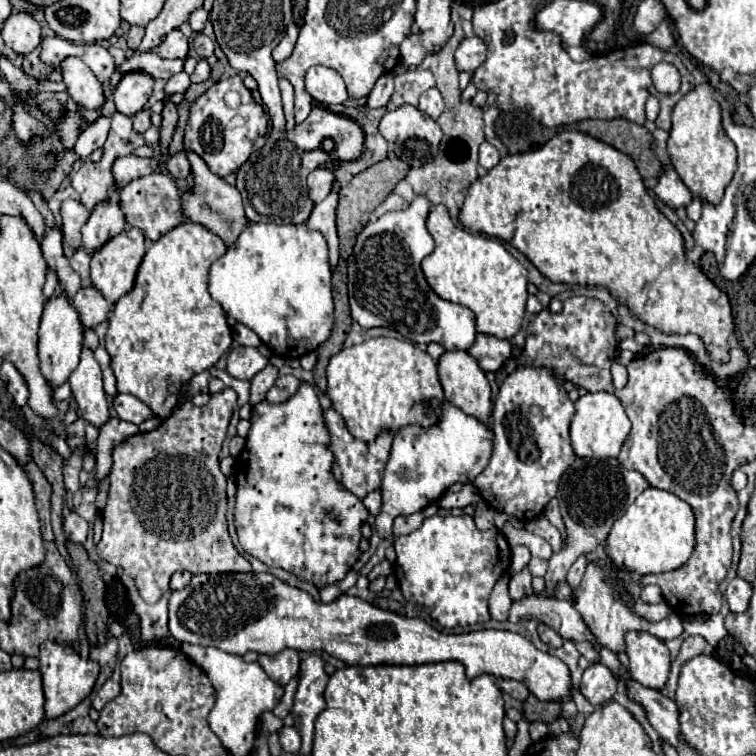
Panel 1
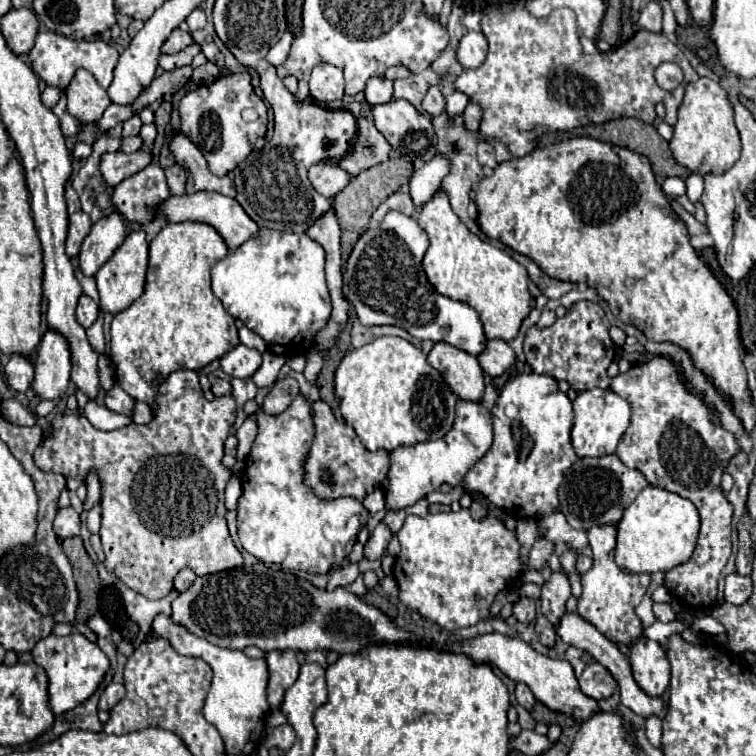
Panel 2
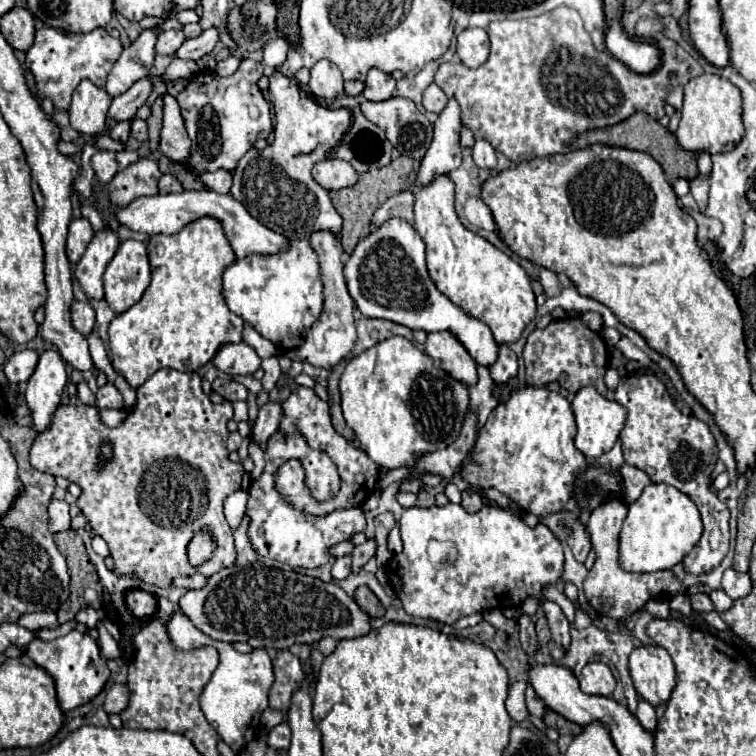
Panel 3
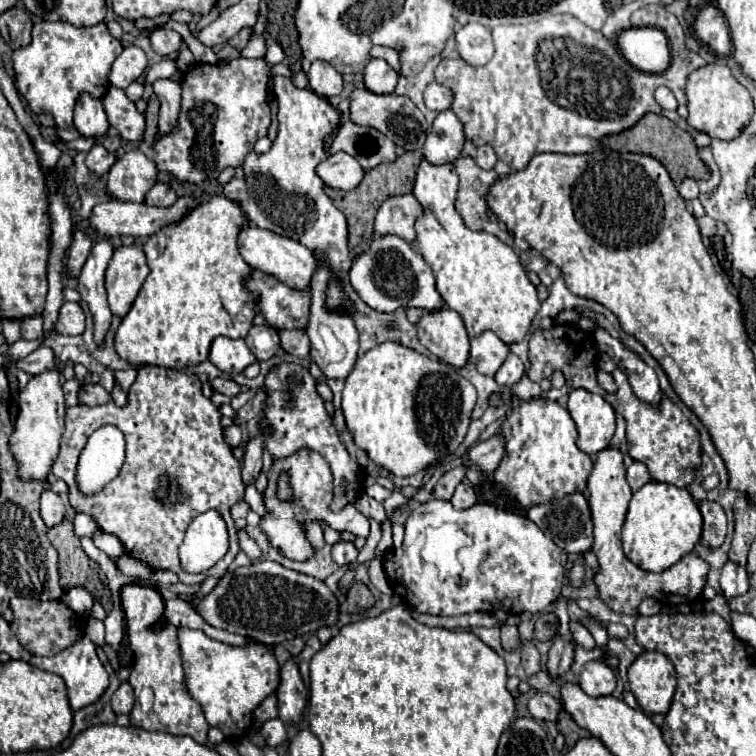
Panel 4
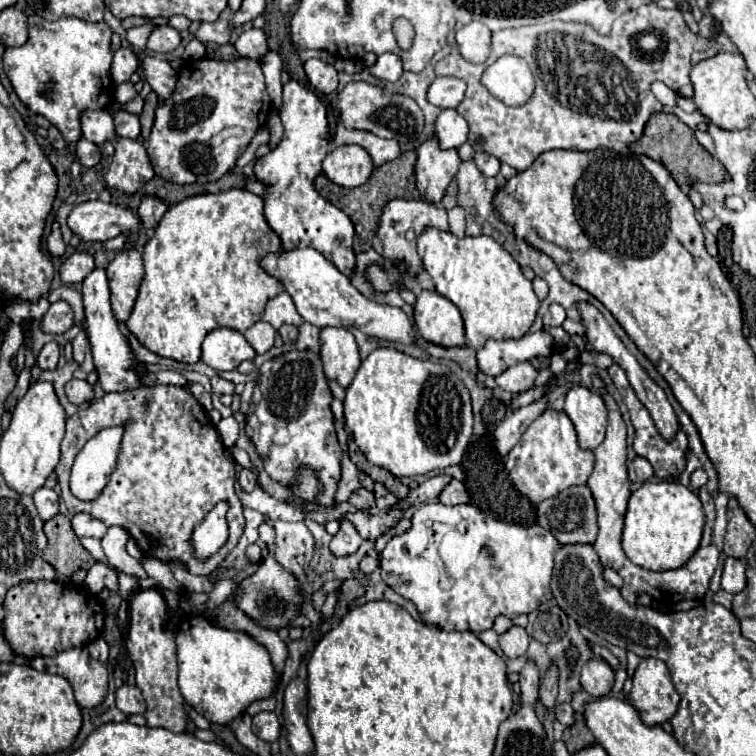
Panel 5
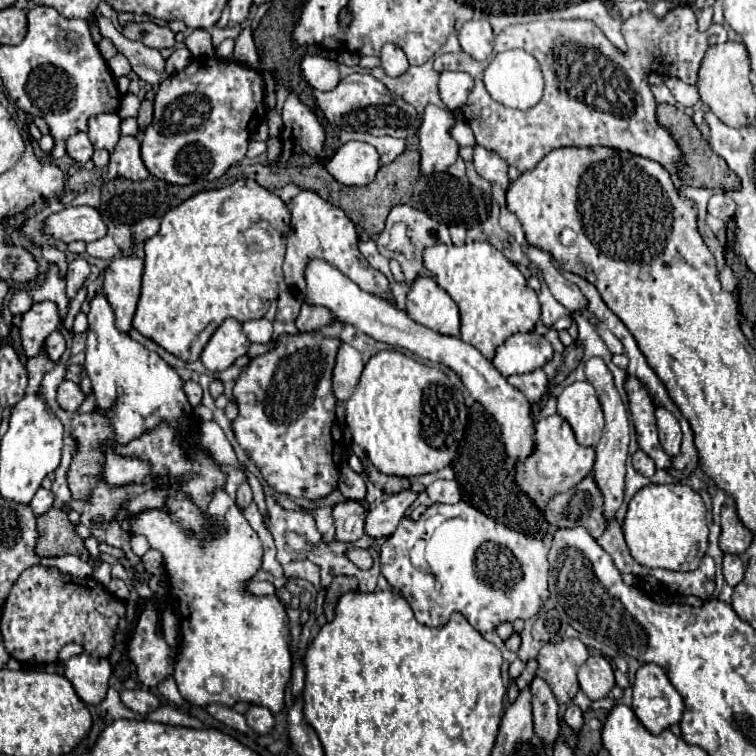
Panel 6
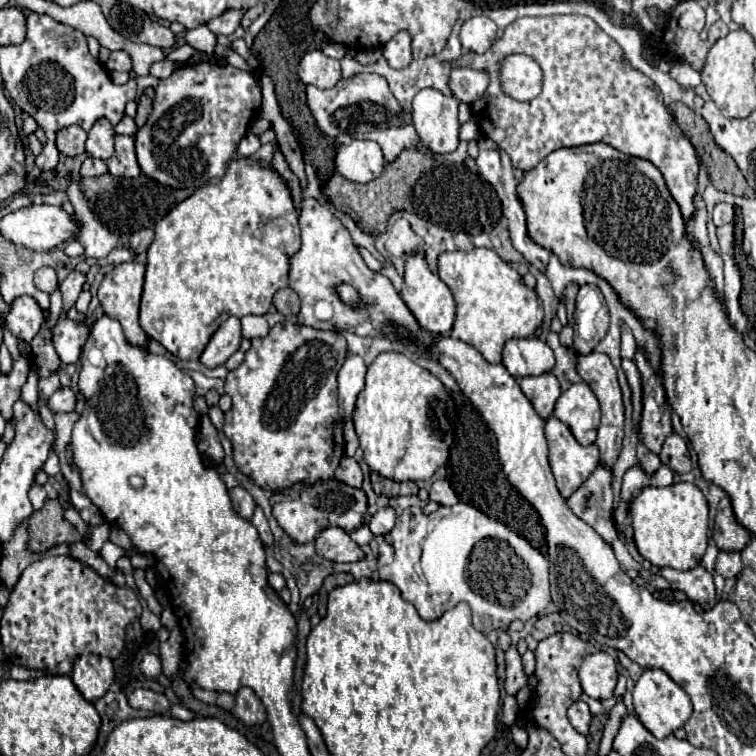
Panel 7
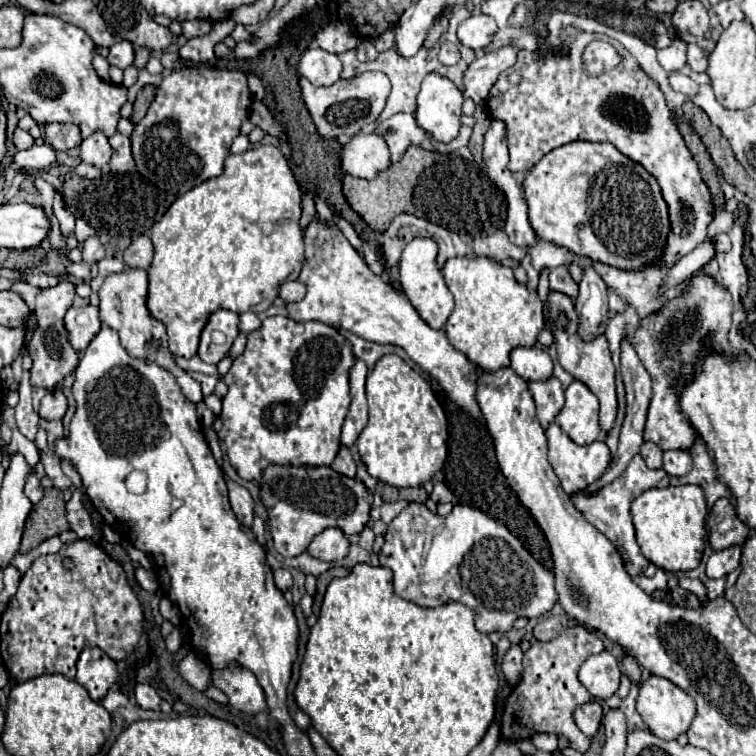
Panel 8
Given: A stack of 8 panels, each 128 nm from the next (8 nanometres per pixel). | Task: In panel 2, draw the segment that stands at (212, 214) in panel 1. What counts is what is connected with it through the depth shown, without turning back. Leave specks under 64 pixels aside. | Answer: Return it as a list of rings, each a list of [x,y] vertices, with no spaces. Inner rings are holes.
[[[170,132],[170,152],[174,154],[180,168],[186,172],[186,192],[198,192],[198,190],[212,190],[220,192],[224,196],[234,196],[236,188],[228,176],[214,176],[208,170],[208,164],[202,156],[202,152],[192,144],[192,140],[182,132]]]

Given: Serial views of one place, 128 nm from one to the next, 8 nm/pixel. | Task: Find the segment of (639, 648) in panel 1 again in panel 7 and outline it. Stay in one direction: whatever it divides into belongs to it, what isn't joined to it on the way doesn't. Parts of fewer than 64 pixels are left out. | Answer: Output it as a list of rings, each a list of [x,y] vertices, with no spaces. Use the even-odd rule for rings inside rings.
[[[644,670],[640,680],[634,686],[634,708],[638,714],[638,720],[656,736],[666,738],[674,734],[678,728],[686,724],[686,720],[692,714],[692,702],[690,696],[664,672],[664,670]]]

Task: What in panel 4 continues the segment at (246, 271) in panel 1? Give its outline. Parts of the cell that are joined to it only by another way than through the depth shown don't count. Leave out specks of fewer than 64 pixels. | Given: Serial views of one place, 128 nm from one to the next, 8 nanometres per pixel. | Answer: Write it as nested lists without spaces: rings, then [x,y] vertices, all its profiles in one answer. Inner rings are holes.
[[[252,270],[248,290],[260,298],[260,314],[266,316],[272,328],[306,328],[310,296],[304,296],[304,292],[296,292],[260,270]]]

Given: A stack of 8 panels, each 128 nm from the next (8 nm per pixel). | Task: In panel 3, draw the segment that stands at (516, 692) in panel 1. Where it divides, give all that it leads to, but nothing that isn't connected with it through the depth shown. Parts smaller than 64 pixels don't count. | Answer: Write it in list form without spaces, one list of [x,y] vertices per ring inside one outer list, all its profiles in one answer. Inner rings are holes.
[[[528,686],[528,690],[526,690],[526,706],[528,706],[528,712],[532,716],[540,716],[542,718],[546,714],[546,704],[544,704],[542,698],[536,696],[532,686]]]

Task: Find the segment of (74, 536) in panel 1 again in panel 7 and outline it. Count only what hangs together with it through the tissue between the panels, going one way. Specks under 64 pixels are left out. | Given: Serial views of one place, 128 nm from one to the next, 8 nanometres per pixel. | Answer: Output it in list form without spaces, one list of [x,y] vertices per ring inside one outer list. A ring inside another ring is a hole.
[[[32,484],[32,488],[30,488],[30,500],[32,500],[34,510],[40,510],[42,504],[46,502],[46,490],[40,484]]]

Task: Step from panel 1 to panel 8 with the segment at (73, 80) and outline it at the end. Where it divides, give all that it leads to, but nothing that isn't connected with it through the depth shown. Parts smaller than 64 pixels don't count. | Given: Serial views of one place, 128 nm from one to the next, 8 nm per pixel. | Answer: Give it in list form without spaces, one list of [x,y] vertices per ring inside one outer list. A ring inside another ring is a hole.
[[[94,132],[92,136],[84,138],[80,144],[80,158],[86,164],[104,168],[110,162],[110,156],[112,156],[112,148],[108,144],[108,138],[102,132]]]

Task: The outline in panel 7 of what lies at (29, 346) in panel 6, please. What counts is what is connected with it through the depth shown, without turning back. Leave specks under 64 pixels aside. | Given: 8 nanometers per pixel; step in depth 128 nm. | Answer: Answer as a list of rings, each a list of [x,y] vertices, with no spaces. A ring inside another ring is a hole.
[[[18,296],[12,300],[8,314],[4,316],[4,326],[16,336],[26,342],[40,332],[40,326],[44,322],[42,308],[36,304],[34,298],[30,296]],[[36,366],[30,370],[30,376],[28,376],[28,382],[24,384],[24,388],[22,388],[22,400],[30,406],[30,408],[34,408],[34,412],[40,416],[40,412],[38,412],[38,388],[36,388],[36,384],[38,384],[38,376],[36,376]]]

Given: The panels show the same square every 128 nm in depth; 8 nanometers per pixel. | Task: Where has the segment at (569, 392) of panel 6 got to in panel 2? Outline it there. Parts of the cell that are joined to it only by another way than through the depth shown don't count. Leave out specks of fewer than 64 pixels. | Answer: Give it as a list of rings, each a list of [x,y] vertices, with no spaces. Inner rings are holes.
[[[592,388],[580,392],[574,400],[574,428],[572,428],[572,444],[580,458],[584,456],[606,456],[614,454],[618,440],[626,432],[630,424],[630,404],[614,394],[612,390]]]

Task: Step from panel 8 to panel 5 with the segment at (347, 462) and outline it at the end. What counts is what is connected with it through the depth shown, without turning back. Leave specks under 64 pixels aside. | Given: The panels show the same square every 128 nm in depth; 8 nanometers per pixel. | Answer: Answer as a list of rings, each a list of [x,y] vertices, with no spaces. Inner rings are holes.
[[[358,488],[358,490],[352,492],[352,496],[348,498],[348,502],[352,506],[360,508],[360,510],[366,510],[366,508],[374,506],[374,494],[370,490],[366,490],[366,488]]]

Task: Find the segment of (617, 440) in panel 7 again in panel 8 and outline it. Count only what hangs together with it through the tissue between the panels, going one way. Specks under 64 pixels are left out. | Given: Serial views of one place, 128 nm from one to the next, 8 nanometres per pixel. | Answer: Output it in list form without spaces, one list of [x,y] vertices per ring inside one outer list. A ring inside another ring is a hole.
[[[554,290],[548,292],[544,314],[546,314],[546,328],[554,328],[560,366],[576,380],[586,384],[592,390],[592,394],[596,394],[596,398],[600,400],[600,426],[604,432],[608,432],[616,420],[616,390],[614,390],[614,364],[610,358],[606,336],[600,334],[594,340],[584,342],[578,334],[578,314],[574,310],[574,300],[562,292]]]

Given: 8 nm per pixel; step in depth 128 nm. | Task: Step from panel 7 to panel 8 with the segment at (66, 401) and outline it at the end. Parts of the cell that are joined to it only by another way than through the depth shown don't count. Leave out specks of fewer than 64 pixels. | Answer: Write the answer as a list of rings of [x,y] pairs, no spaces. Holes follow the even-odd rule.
[[[56,388],[56,390],[50,390],[44,396],[44,400],[40,402],[40,412],[38,414],[44,420],[62,420],[62,416],[66,414],[66,408],[68,408],[66,396],[62,394],[60,388]]]

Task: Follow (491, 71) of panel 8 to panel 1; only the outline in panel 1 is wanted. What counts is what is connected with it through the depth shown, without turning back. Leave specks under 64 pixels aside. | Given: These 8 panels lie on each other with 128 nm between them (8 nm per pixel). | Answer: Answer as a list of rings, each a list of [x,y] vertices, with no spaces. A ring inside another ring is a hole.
[[[438,88],[426,90],[426,92],[420,96],[418,108],[420,108],[424,114],[428,114],[432,120],[436,120],[436,118],[442,114],[442,110],[444,110],[444,100],[442,100]]]

